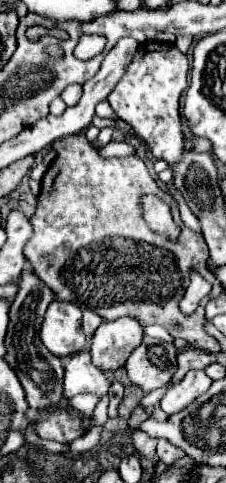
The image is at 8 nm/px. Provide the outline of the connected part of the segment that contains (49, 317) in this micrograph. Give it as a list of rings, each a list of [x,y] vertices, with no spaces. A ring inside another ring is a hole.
[[[53,300],[41,326],[41,340],[59,358],[83,350],[87,342],[81,328],[81,310],[71,302]]]

